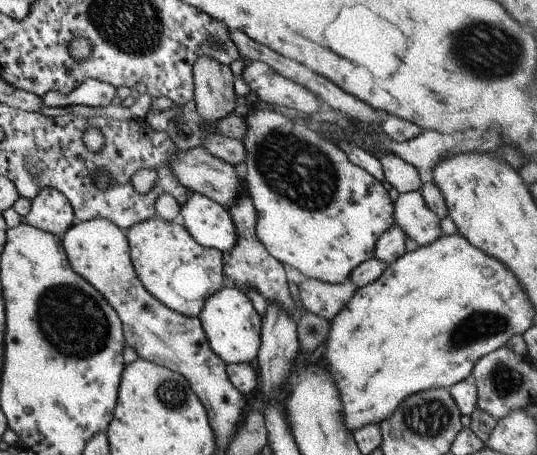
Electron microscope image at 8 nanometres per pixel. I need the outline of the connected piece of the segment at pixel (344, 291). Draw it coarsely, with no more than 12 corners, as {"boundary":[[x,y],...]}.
{"boundary":[[306,279],[296,287],[302,307],[328,320],[356,290],[350,280]]}

